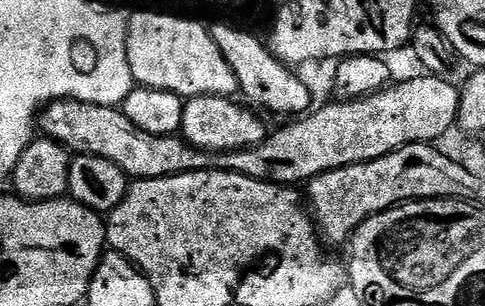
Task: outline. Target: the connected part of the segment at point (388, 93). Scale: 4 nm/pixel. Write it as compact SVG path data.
M419 75L401 85L389 84L356 101L333 100L333 105L313 108L307 115L292 119L281 129L273 128L266 140L233 153L207 153L188 144L183 136L150 135L126 119L123 108L86 103L73 97L52 101L38 117L38 129L45 138L56 141L73 154L98 155L110 159L129 178L149 181L183 173L219 169L241 173L250 179L271 181L273 185L299 186L318 175L347 165L361 165L390 155L407 145L436 142L460 115L460 89L452 81Z

